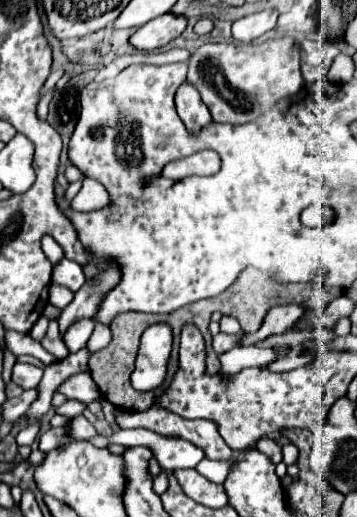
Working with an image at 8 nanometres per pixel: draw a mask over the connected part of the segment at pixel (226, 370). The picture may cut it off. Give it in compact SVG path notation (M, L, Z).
M235 347L223 353L221 359L221 377L233 377L245 367L261 367L275 361L279 355L273 349L259 349L259 347Z

